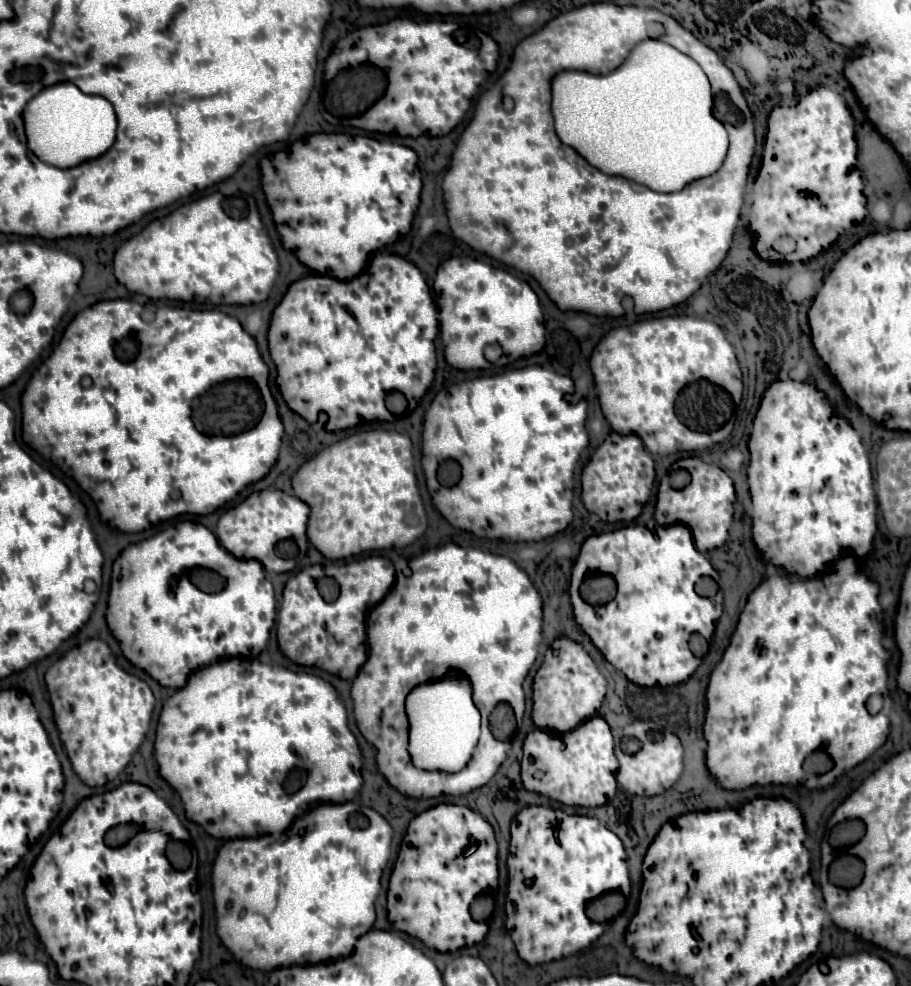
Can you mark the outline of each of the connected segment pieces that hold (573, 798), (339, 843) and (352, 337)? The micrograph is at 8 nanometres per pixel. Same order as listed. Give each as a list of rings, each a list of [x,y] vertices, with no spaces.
[[[593,716],[571,732],[547,732],[537,728],[523,742],[521,778],[527,790],[545,794],[569,806],[603,806],[613,798],[617,782],[617,758],[613,752],[613,736],[601,716]]]
[[[347,802],[347,804],[319,804],[305,816],[299,816],[287,834],[283,838],[271,838],[271,836],[261,836],[261,838],[231,839],[225,841],[219,848],[219,858],[215,858],[213,864],[213,900],[215,900],[215,912],[217,912],[217,934],[221,942],[227,946],[227,950],[243,964],[249,968],[259,970],[273,970],[281,966],[303,966],[303,964],[321,964],[331,958],[345,958],[353,952],[353,946],[359,936],[371,930],[375,922],[375,898],[381,888],[381,872],[385,868],[391,855],[391,841],[393,830],[389,822],[375,812],[373,808],[361,806],[359,802]]]
[[[375,254],[371,258],[367,270],[361,272],[359,276],[351,278],[351,280],[335,280],[335,278],[329,278],[329,276],[311,274],[311,276],[305,276],[305,278],[293,282],[289,286],[287,294],[283,296],[283,300],[279,302],[279,306],[273,310],[267,340],[269,340],[271,358],[273,358],[275,366],[277,366],[277,384],[281,388],[281,394],[283,394],[287,406],[293,412],[297,412],[299,416],[303,416],[309,424],[315,424],[321,414],[327,414],[327,422],[323,424],[323,428],[329,430],[329,432],[335,432],[335,430],[353,428],[363,420],[365,422],[371,422],[371,420],[383,420],[383,422],[387,420],[389,422],[389,412],[385,408],[385,396],[389,392],[393,392],[393,390],[405,394],[405,398],[409,402],[419,402],[423,398],[423,394],[427,392],[429,384],[433,382],[433,376],[435,376],[435,368],[437,368],[437,362],[435,362],[435,336],[437,336],[437,332],[439,332],[439,320],[437,320],[435,304],[433,304],[429,286],[425,282],[423,274],[419,272],[419,268],[415,264],[399,258],[399,256]]]

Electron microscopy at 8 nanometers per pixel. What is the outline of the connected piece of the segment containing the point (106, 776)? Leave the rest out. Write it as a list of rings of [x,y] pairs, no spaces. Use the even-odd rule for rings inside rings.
[[[97,638],[87,640],[57,660],[47,670],[45,684],[53,692],[55,726],[75,774],[87,786],[103,786],[117,778],[149,730],[155,702],[151,688],[117,666],[107,644]]]

